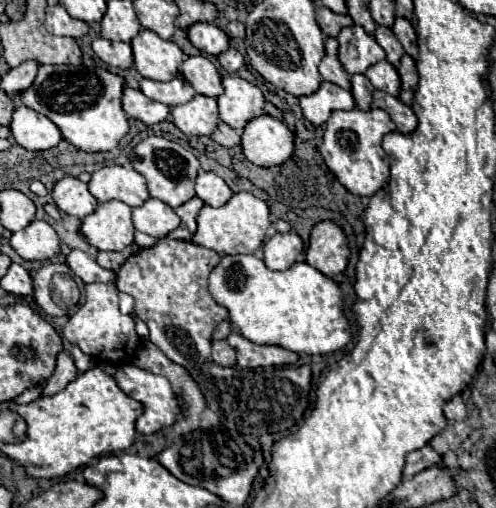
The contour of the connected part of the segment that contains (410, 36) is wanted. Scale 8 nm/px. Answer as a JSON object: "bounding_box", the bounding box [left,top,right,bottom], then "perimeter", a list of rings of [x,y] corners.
{"bounding_box":[393,18,419,60],"perimeter":[[[397,18],[393,24],[393,32],[397,36],[397,40],[401,42],[401,46],[405,48],[405,52],[415,60],[419,50],[417,50],[417,36],[415,36],[415,28],[409,20],[405,18]]]}

